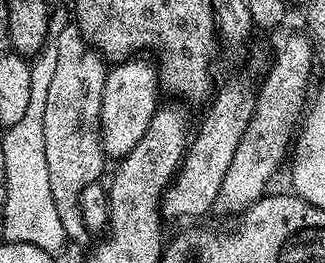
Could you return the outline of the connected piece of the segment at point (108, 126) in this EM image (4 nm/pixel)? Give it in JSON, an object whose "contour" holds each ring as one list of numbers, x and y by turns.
{"contour":[[123,61,119,66,112,68,105,79,105,95,101,99,101,119,99,128,103,142,103,152,108,158,122,159,126,153,137,147,137,139,145,133,153,119,156,109,160,108,161,86,157,78,157,69,154,64,145,61]]}

